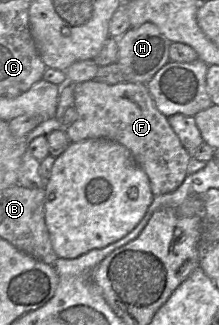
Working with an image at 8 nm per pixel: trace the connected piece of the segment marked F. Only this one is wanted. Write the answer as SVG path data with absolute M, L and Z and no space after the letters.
M94 79L76 83L74 107L76 121L63 128L70 142L106 139L124 146L148 176L154 196L171 193L183 183L191 156L171 128L168 117L157 109L146 84L107 84Z

